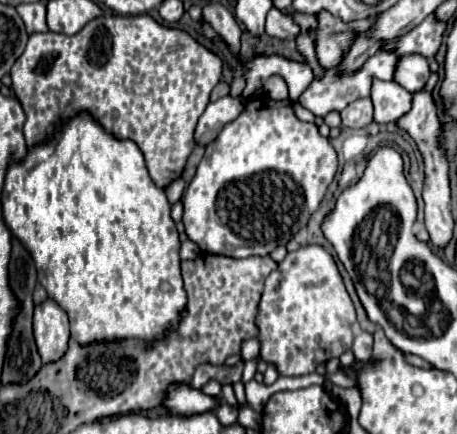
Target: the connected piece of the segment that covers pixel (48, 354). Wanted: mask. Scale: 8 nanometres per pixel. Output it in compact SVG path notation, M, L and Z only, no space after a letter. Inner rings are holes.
M51 299L37 305L33 315L33 335L43 363L59 361L69 343L67 313Z

